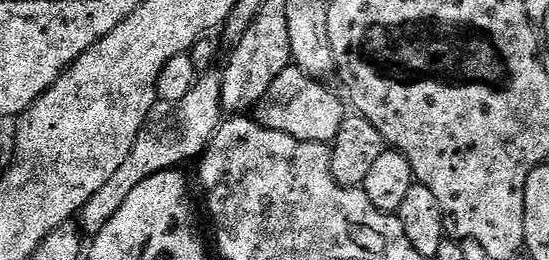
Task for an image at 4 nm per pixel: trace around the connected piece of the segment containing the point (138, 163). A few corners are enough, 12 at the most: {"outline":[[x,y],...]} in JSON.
{"outline":[[201,74],[174,122],[138,136],[80,225],[99,233],[144,179],[201,158],[224,120],[222,79]]}

